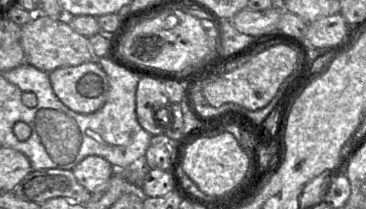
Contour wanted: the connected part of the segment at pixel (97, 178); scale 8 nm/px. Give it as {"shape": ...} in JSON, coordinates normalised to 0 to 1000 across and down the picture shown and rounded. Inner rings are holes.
{"shape":[[[243,742],[213,780],[197,823],[219,885],[257,923],[298,866],[317,809],[281,751]]]}

